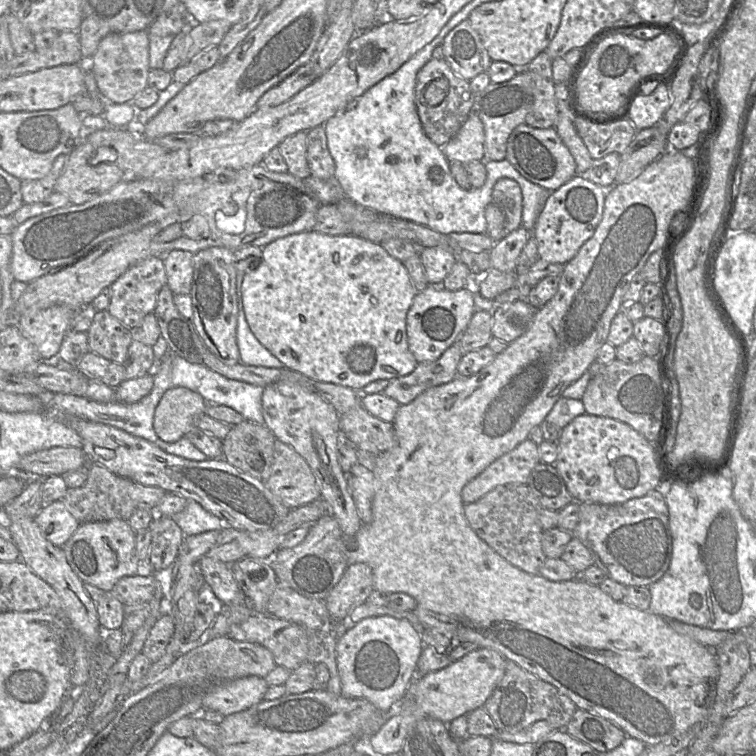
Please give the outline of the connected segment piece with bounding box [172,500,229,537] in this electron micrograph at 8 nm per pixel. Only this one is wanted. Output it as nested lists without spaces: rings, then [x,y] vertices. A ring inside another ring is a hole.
[[[187,500],[184,510],[172,518],[181,528],[185,537],[209,531],[221,532],[229,527],[193,500]]]

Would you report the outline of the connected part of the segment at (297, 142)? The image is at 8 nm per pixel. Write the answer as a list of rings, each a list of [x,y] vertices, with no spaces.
[[[304,131],[284,139],[278,146],[280,154],[288,166],[288,172],[293,176],[305,180],[310,177],[307,160],[307,133]]]

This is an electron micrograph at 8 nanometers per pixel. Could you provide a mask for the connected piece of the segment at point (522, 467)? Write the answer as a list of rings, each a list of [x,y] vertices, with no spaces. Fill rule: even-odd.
[[[528,437],[463,487],[461,496],[464,504],[476,502],[499,485],[526,484],[531,471],[539,462],[538,445]]]

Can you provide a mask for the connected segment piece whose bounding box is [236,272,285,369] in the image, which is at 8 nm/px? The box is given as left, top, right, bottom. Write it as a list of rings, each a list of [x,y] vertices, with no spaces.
[[[237,273],[236,277],[236,295],[238,304],[238,317],[236,338],[240,354],[240,363],[249,366],[262,366],[268,368],[285,368],[285,365],[276,358],[267,348],[265,348],[252,333],[242,304],[242,282],[245,273]]]

